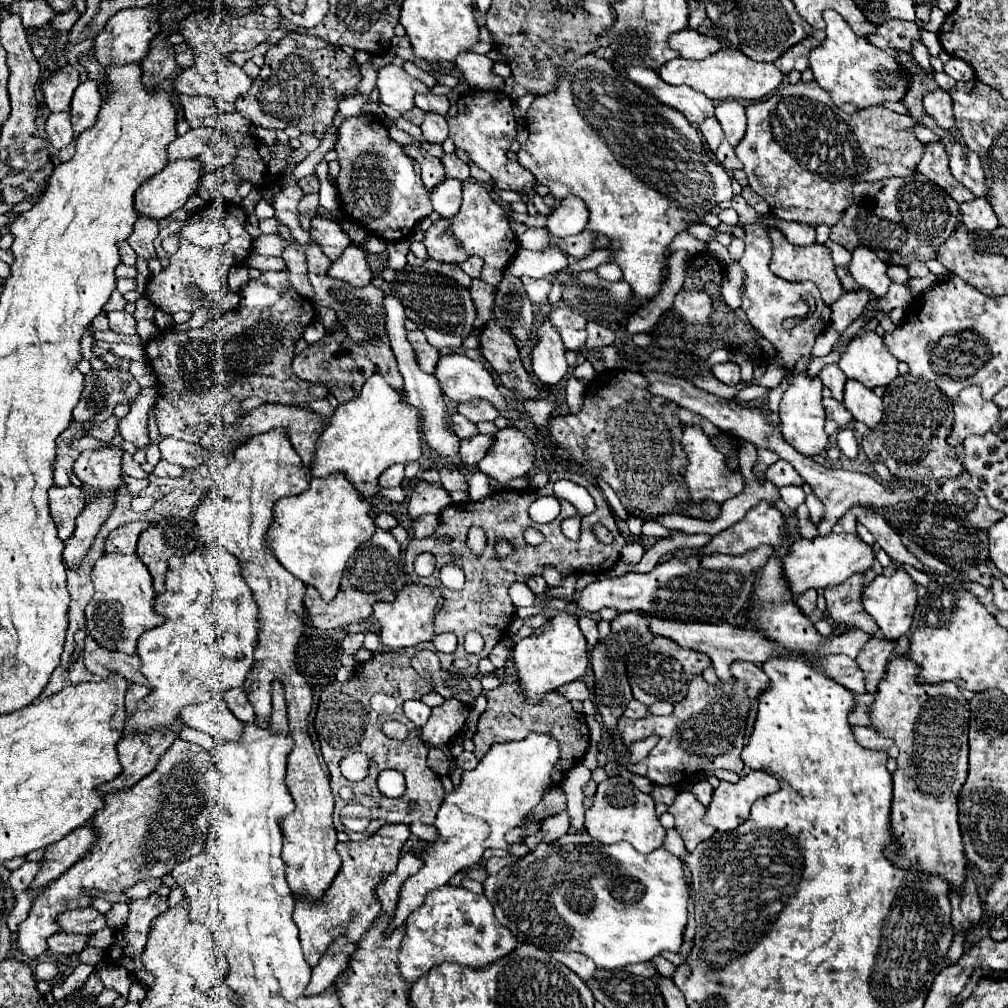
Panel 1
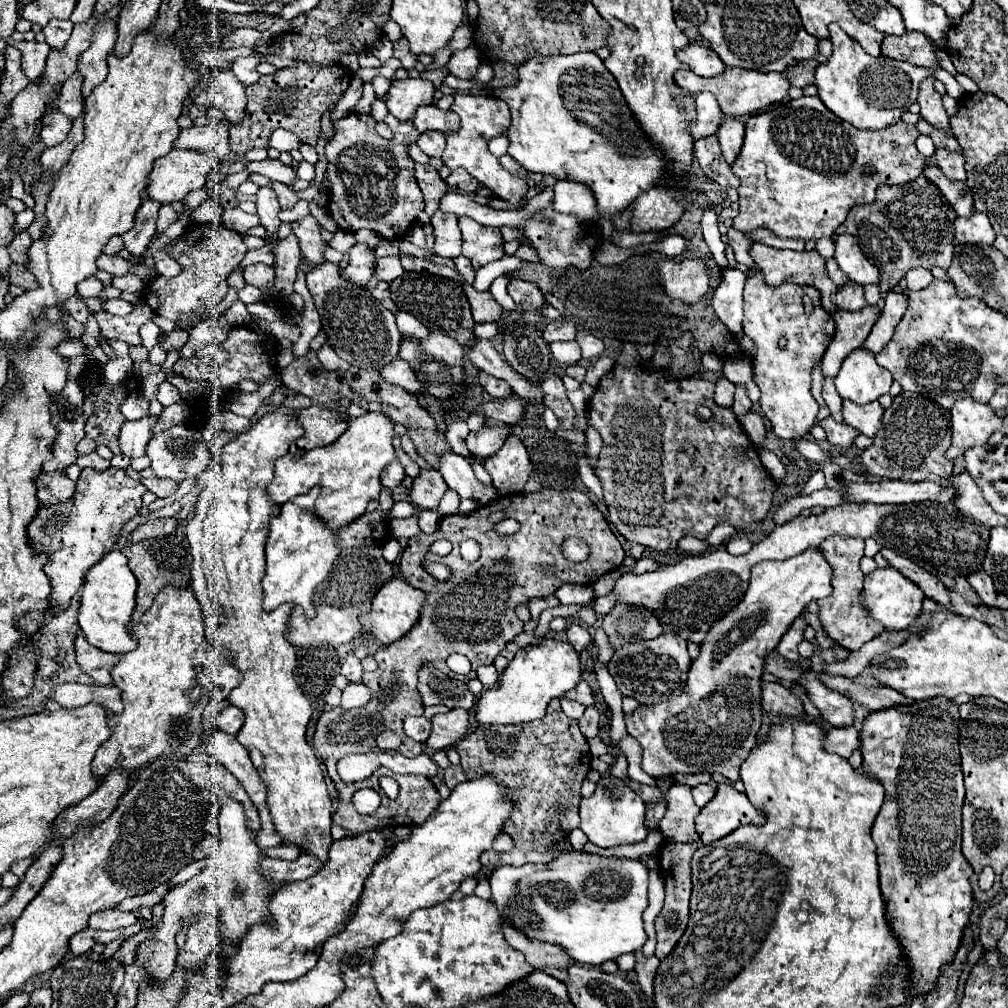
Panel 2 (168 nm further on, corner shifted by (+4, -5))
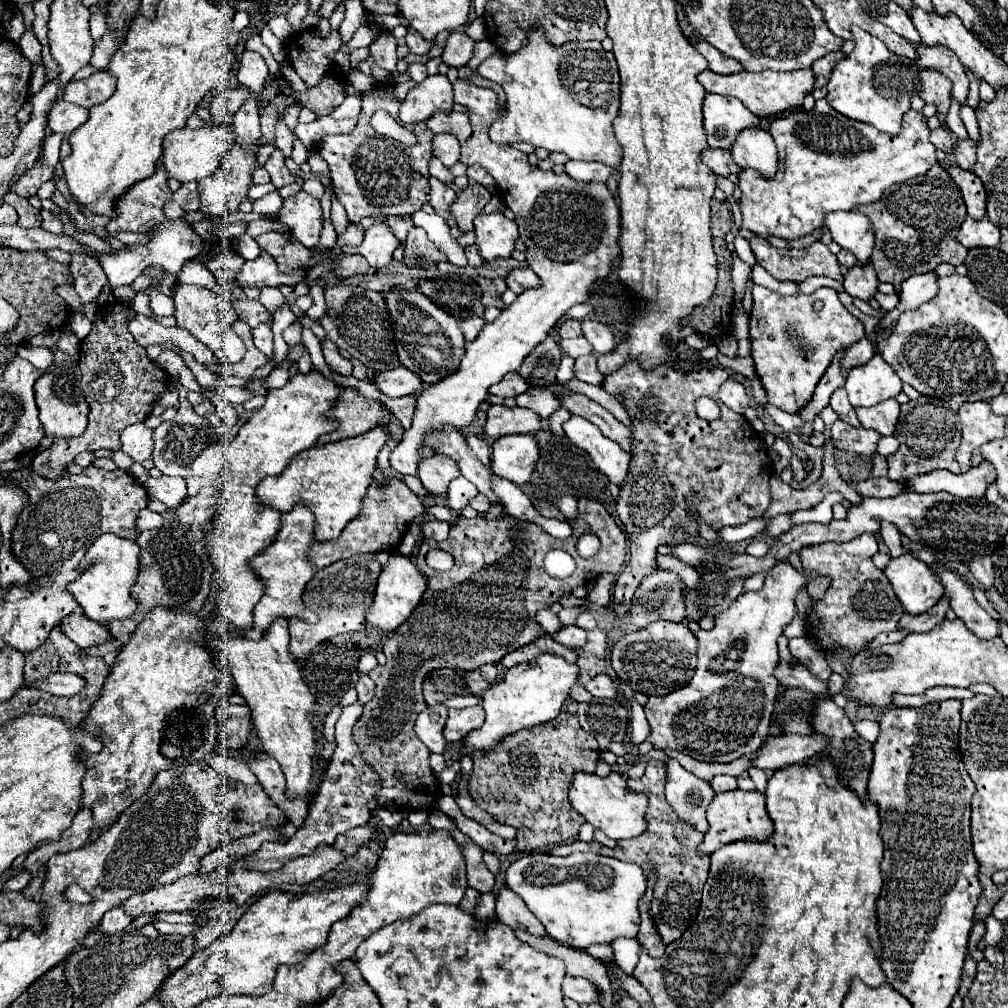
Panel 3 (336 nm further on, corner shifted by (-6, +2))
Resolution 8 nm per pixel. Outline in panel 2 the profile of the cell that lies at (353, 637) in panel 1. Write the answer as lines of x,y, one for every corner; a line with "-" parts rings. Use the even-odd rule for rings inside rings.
350,652
342,664
342,674
350,680
350,682
358,682
362,680
362,664
360,660
354,656
354,652

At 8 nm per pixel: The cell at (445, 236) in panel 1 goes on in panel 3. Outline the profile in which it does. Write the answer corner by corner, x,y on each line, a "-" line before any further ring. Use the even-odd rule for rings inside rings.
480,183
468,185
458,195
458,199
452,203
452,213
454,213
456,223
458,223
458,227
460,227
462,233
468,233
468,231
474,229
472,221
474,221
474,217
482,211
482,207
488,201
490,201
490,193

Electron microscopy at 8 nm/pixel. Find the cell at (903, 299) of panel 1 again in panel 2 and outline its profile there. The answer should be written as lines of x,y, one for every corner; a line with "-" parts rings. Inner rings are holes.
866,306
858,312
838,312
832,314
834,322
836,322
836,334
834,340
830,342
828,350
824,352
822,358
822,372
824,376
836,376
840,370
842,360
856,348
860,348
864,344
864,340
868,338
874,322
880,316
880,308
876,306

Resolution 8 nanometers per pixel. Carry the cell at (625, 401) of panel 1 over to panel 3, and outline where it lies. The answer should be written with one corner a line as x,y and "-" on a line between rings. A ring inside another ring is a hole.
636,361
626,363
616,373
604,379
604,389
610,395
626,393
626,411
632,419
632,461
626,483
620,489
620,499
616,503
618,517
628,533
628,553
630,559
622,573
614,583
612,609
616,615
626,615
632,607
632,597
640,579
656,571
656,549
660,545
678,545
692,541
698,537
698,521
688,511
688,503
696,505
698,515
716,531
726,525
742,525
752,517
760,517
766,513
770,505
770,475
772,475
772,459
768,455
768,447
760,439
760,435
750,427
750,423
724,407
718,399
720,385
728,379
728,373
722,367
706,367
692,373
678,373
666,365
656,367
654,371
644,371
-
698,397
710,397
720,407
718,421
704,421
696,415
694,401

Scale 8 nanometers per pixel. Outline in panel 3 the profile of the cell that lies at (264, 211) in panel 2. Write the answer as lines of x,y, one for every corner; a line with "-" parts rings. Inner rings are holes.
276,149
276,151
268,157
268,161
266,161
264,167
266,167
266,171
270,173
272,183
274,183
276,187
284,187
284,185
290,185
290,183
298,181
296,177
290,177
290,171
288,171
286,165
284,165
284,155
282,155
280,149

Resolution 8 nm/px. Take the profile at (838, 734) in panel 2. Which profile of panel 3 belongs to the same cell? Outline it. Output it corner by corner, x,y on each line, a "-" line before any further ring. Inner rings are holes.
768,733
768,737
764,739
764,745
760,745
758,753
750,759
750,767
762,769
762,771
776,771
776,769
800,763
802,759
814,757
826,747
828,747
828,739
818,733
812,733
810,737

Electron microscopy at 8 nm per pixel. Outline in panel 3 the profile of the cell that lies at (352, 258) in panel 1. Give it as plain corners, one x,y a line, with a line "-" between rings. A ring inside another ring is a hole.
374,223
364,231
364,241
358,247
354,247
354,251
364,255
370,267
382,269
390,265
392,253
398,245
400,245
398,237
386,223

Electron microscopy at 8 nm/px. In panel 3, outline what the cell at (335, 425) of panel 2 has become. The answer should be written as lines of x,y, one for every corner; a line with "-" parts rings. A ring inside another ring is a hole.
346,387
344,399
340,397
332,409
332,419
340,423
340,427
328,435
332,441
358,437
372,427
388,425
388,409
376,399
368,399
360,395
354,387

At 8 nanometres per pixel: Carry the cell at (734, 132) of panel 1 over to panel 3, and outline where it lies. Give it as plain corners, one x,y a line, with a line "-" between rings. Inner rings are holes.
746,129
738,135
732,157
738,167
754,169
762,177
774,177
778,169
778,155
772,135
764,129

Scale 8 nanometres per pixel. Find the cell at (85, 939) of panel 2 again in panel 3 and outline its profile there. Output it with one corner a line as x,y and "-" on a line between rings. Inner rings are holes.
116,907
116,909
110,909
108,913
104,913
102,917
102,923
100,923
100,929
106,933
106,935
114,935
114,933
124,933
126,927
132,923
134,917
130,917
128,913
124,913
122,907

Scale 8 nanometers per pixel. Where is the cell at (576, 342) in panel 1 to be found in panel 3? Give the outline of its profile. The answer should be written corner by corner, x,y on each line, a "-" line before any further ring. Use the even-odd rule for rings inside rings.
576,337
576,339
562,339
560,341
560,349
570,355
570,357
580,357
580,355
588,355
592,353
592,345
584,339
584,337

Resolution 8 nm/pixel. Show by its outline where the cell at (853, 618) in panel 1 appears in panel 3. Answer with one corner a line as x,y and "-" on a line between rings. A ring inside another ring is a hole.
862,533
846,543
832,541
824,545
808,545
808,549
800,551
802,567
808,569
808,573
828,575
832,579
822,599
812,599
812,611
806,617
806,637
818,639
822,651
846,649
856,653
874,641
878,633
898,629
904,609
900,609
900,599
884,573
872,563
876,553
878,543
872,533

